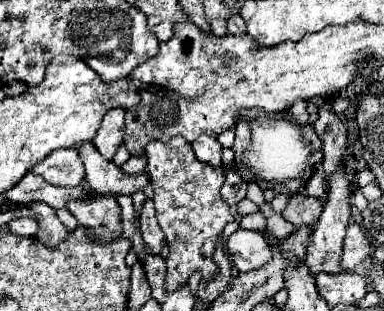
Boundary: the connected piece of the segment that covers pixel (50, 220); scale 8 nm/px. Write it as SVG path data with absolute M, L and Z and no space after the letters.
M33 202L29 204L35 210L35 220L39 224L37 230L37 240L43 242L45 246L57 246L59 242L67 240L67 228L61 224L61 220L57 218L55 210L51 206L47 206L45 202Z

